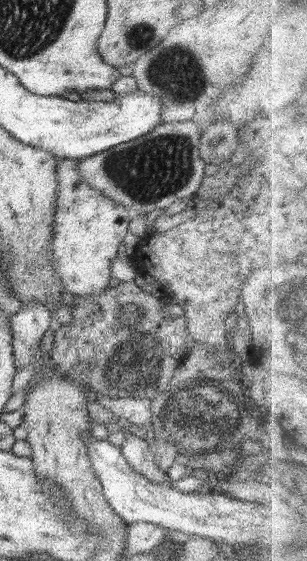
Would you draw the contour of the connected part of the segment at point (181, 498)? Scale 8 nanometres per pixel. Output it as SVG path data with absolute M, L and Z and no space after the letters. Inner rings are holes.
M82 432L81 438L87 443L89 456L91 457L91 466L102 483L102 493L106 501L112 506L112 509L125 521L126 524L132 522L153 523L167 530L181 531L189 535L200 535L206 539L220 539L233 544L260 543L260 525L262 525L262 509L252 503L242 503L236 499L229 499L228 495L221 493L218 489L206 495L200 493L181 493L173 487L166 487L162 483L152 483L147 477L140 475L123 456L121 448L112 445L108 440L98 440L88 432Z

